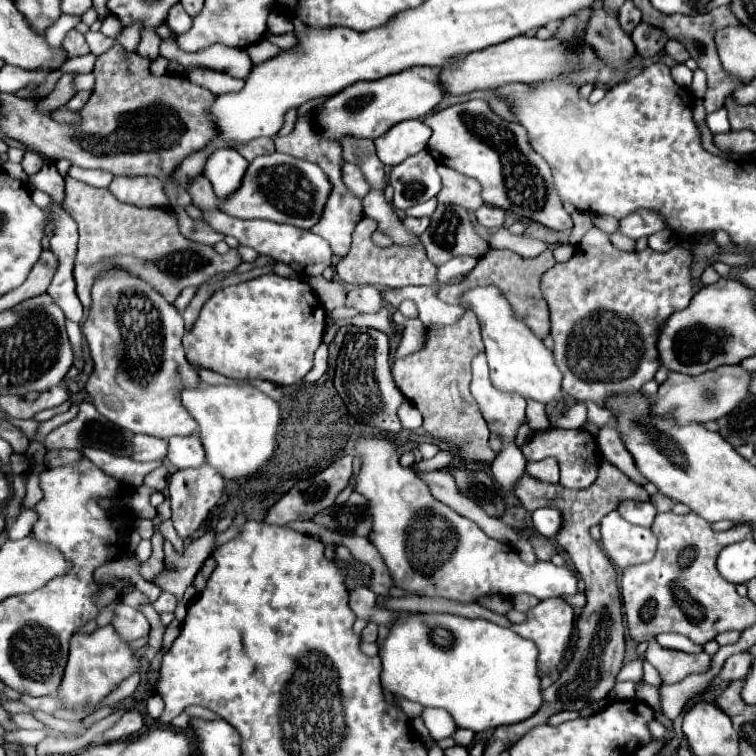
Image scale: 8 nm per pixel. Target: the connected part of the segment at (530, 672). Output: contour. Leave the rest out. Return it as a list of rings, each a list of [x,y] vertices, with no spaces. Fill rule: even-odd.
[[[402,613],[390,627],[380,647],[382,685],[390,693],[398,693],[424,707],[446,709],[458,727],[486,731],[508,723],[520,723],[532,717],[544,703],[538,677],[538,649],[532,641],[520,637],[512,629],[500,627],[486,619],[466,619],[450,613]]]

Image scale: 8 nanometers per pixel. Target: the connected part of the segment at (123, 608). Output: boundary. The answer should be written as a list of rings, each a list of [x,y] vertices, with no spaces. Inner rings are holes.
[[[120,603],[116,607],[116,615],[112,619],[112,625],[118,629],[118,633],[126,641],[140,639],[140,637],[148,635],[148,631],[150,631],[150,625],[148,625],[146,617],[138,609],[132,609],[132,607],[124,605],[124,603]]]

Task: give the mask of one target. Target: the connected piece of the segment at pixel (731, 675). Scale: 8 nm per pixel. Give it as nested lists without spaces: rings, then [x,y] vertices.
[[[740,653],[740,655],[728,657],[728,661],[722,665],[720,673],[710,681],[710,687],[716,687],[716,685],[722,685],[722,683],[730,683],[730,681],[736,681],[736,679],[742,679],[748,673],[748,669],[750,669],[752,659],[754,657],[750,653]]]

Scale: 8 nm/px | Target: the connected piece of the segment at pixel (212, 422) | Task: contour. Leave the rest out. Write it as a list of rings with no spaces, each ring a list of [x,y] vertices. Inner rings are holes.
[[[200,385],[198,389],[184,389],[182,403],[200,425],[200,439],[206,449],[206,463],[220,469],[224,479],[240,479],[240,477],[252,475],[272,457],[274,447],[276,447],[276,433],[280,425],[280,409],[276,401],[272,401],[268,395],[264,395],[256,387],[252,385],[242,385],[242,387]]]

